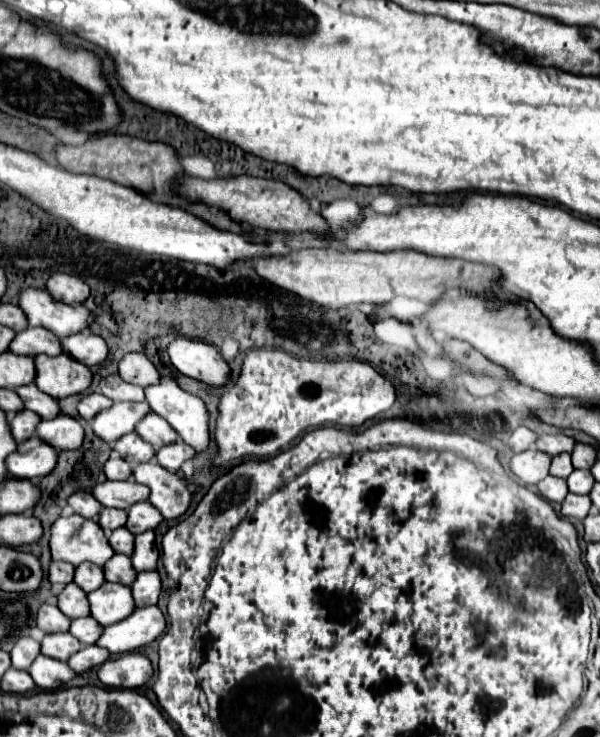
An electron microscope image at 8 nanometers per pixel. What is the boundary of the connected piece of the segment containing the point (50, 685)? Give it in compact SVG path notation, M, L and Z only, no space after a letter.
M42 654L32 662L28 674L36 682L36 686L42 690L56 690L76 676L76 672L66 662L52 660Z

